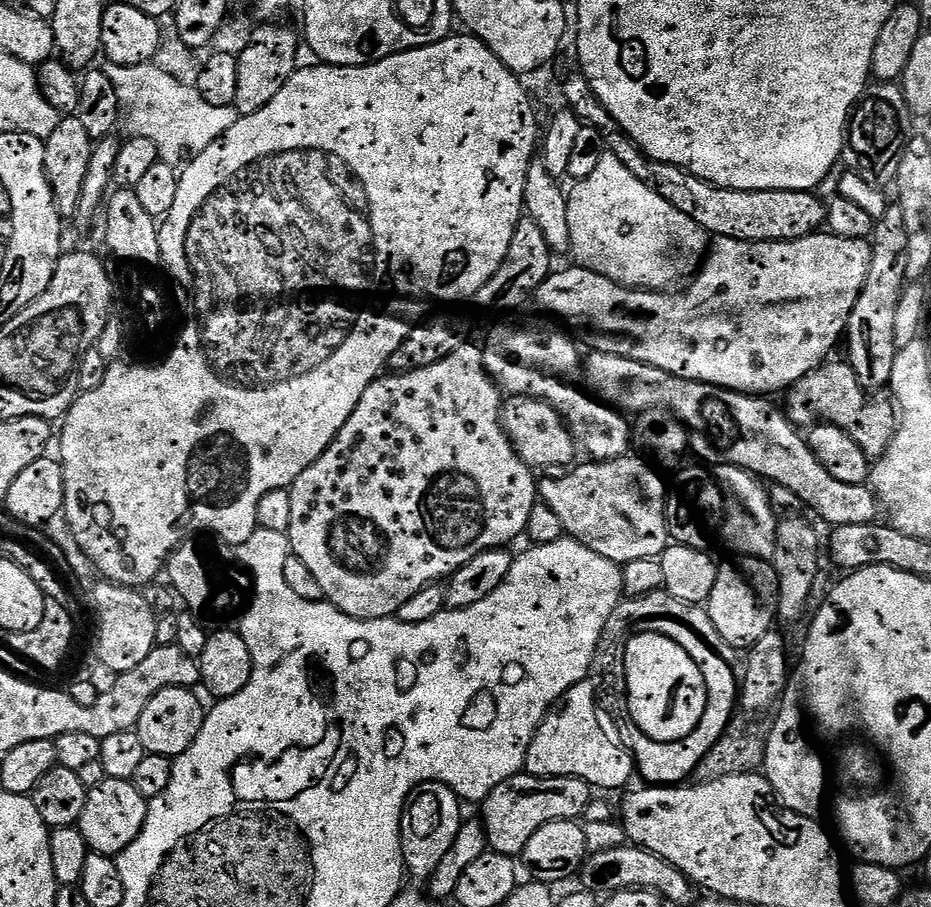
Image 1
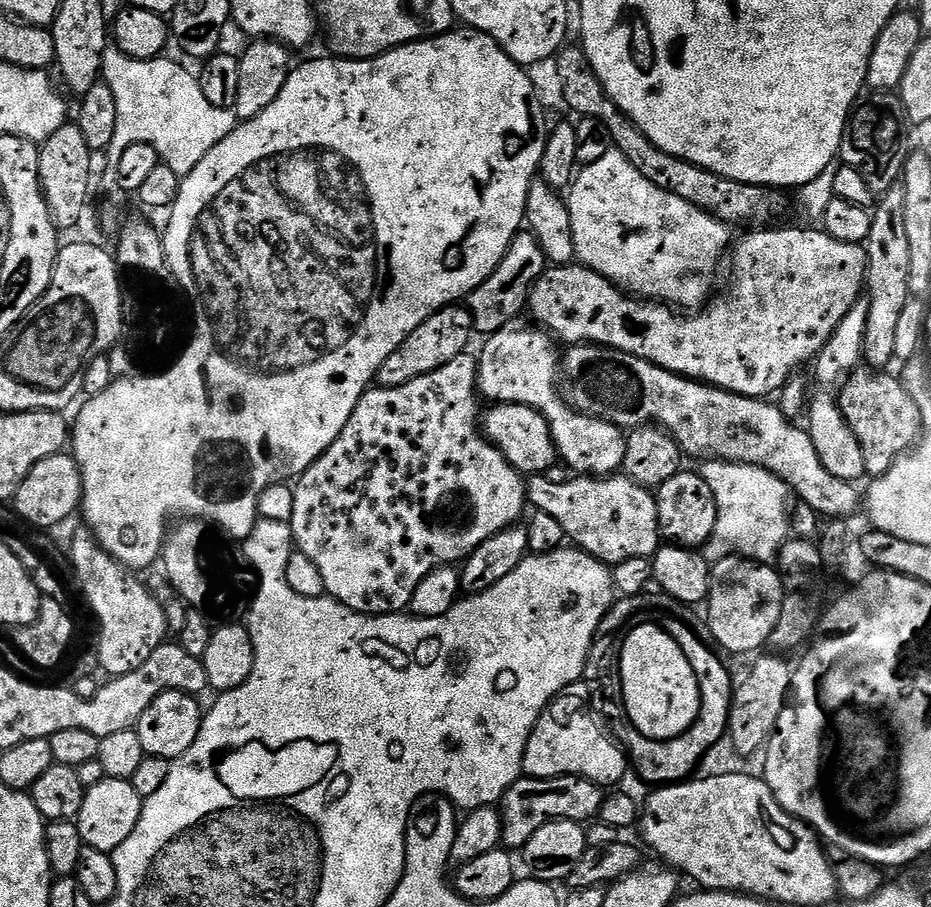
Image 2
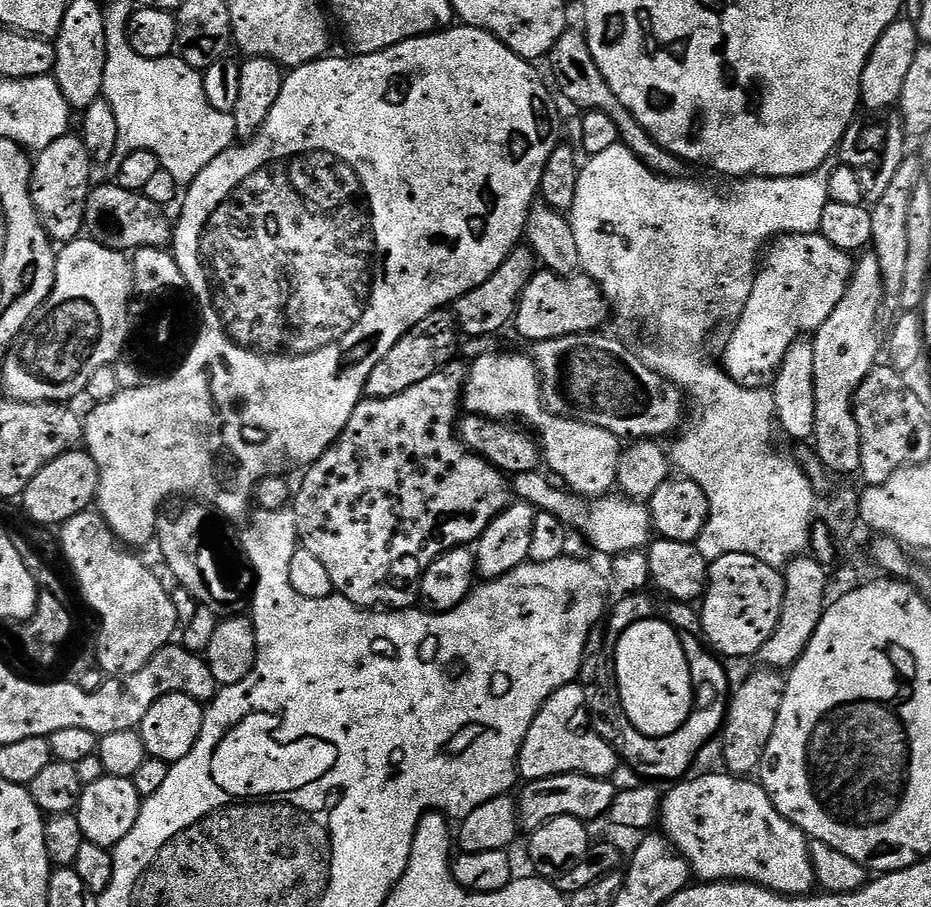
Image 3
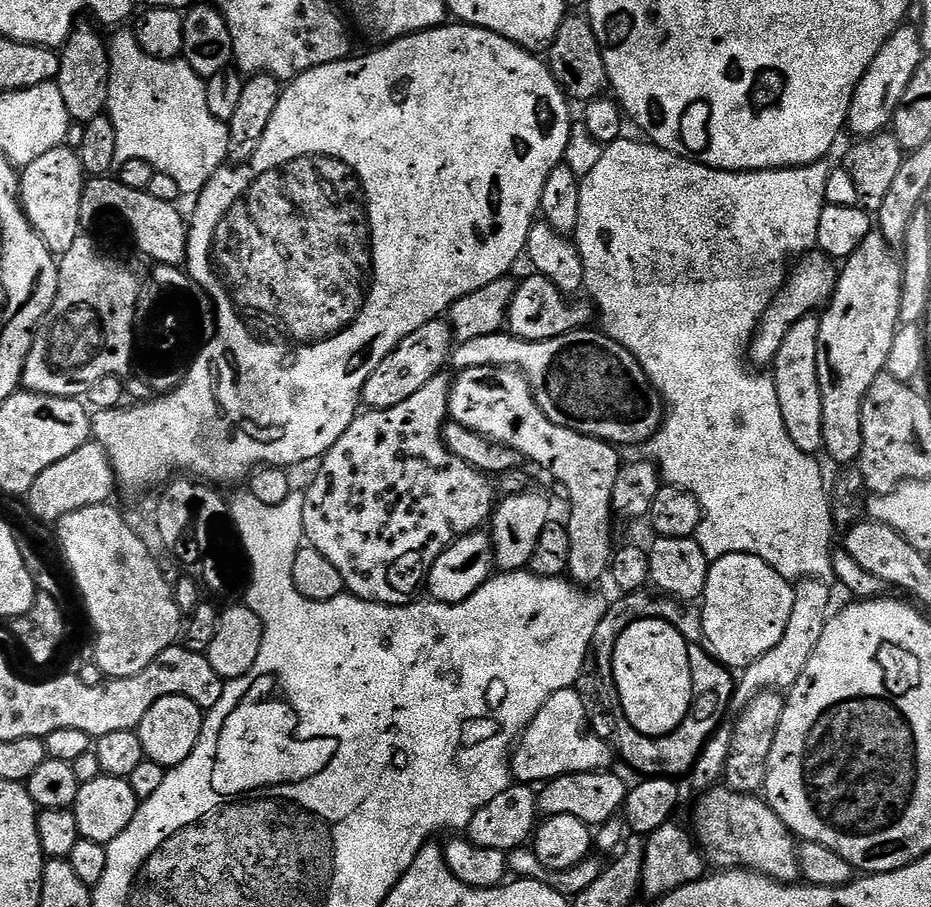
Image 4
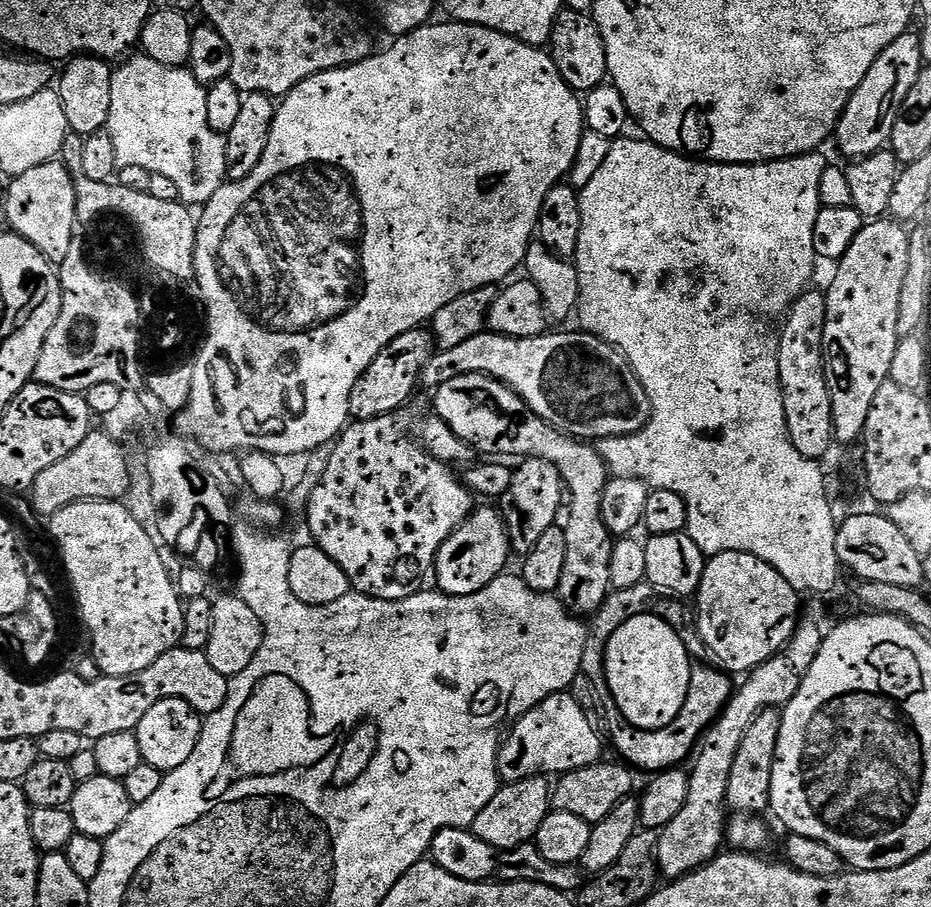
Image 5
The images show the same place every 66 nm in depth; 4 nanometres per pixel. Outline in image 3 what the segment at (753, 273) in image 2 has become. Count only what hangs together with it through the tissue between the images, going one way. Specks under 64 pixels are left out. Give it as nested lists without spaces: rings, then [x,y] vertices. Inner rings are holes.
[[[819,234],[782,236],[771,241],[770,247],[763,253],[746,306],[731,325],[732,333],[724,344],[723,371],[727,372],[735,384],[741,384],[743,388],[767,389],[776,378],[776,371],[780,368],[782,358],[786,356],[786,350],[790,350],[795,340],[817,332],[822,322],[830,318],[834,306],[838,306],[842,294],[846,292],[853,267],[854,260],[849,253],[830,246],[830,242],[826,242],[826,238]],[[547,270],[537,271],[534,278],[522,290],[516,307],[514,329],[531,342],[557,340],[563,336],[577,336],[579,332],[595,332],[603,329],[610,317],[610,305],[602,290],[583,274],[557,276]]]

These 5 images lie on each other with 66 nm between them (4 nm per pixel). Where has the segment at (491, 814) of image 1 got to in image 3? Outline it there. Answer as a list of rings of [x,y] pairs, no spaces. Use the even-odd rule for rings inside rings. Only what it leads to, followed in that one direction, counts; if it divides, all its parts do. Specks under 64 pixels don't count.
[[[577,772],[527,781],[523,785],[525,788],[519,789],[521,792],[520,796],[518,795],[518,811],[523,831],[531,834],[559,816],[578,818],[585,822],[599,821],[607,817],[618,791],[617,785],[614,786],[612,783],[611,779],[603,776],[587,776]]]

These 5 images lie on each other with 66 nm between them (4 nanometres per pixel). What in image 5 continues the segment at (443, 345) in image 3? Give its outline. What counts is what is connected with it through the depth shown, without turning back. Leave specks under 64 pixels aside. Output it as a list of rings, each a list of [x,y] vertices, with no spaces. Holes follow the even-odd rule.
[[[418,327],[406,334],[398,334],[398,338],[394,338],[394,342],[390,342],[390,346],[383,348],[378,358],[374,358],[374,362],[370,362],[366,374],[358,378],[350,394],[349,417],[353,421],[373,420],[379,416],[399,413],[399,408],[411,398],[416,384],[418,388],[424,368],[433,354],[434,341],[431,331]]]

